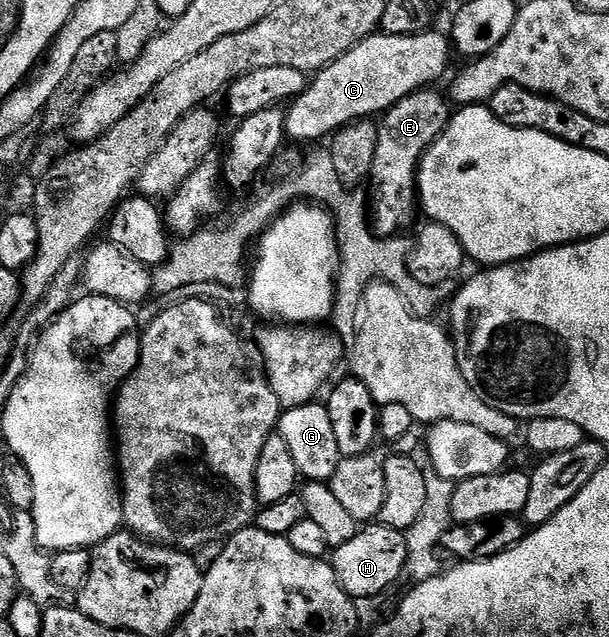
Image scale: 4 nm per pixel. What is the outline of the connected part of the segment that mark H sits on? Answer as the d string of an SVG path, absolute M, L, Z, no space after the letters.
M364 525L357 530L354 537L350 537L350 541L346 541L346 545L331 552L330 562L338 577L338 585L342 585L347 595L358 600L385 593L396 578L405 574L407 545L404 534L405 532L395 531L383 525Z

